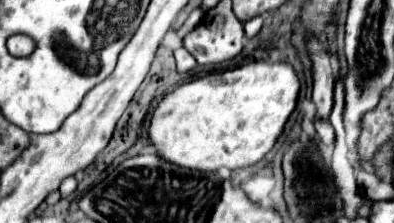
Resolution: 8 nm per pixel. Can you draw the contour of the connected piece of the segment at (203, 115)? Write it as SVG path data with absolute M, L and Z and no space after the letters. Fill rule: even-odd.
M248 61L234 69L194 79L166 93L152 113L148 127L148 141L164 161L170 161L172 165L182 165L184 169L218 171L226 167L234 171L250 167L258 163L274 147L290 113L296 107L298 91L300 91L300 81L290 65Z

